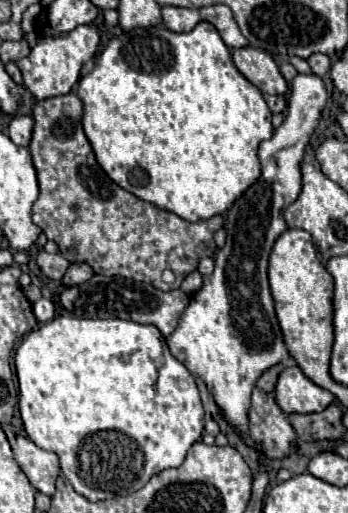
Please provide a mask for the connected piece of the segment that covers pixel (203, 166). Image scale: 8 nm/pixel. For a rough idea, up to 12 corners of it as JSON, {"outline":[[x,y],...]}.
{"outline":[[208,22],[80,78],[120,188],[186,222],[260,178],[262,92]]}

